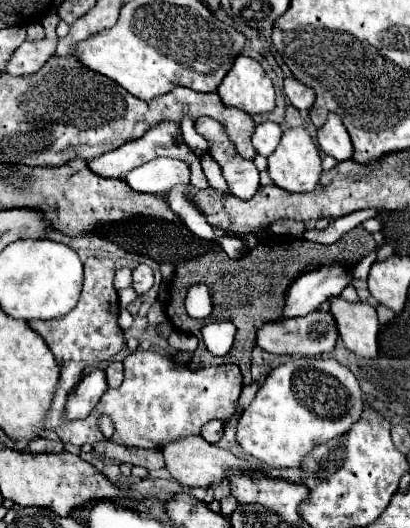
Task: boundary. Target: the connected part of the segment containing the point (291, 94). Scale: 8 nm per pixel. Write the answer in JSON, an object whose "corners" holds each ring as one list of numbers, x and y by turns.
{"corners":[[285,77,283,89,285,89,285,95,289,97,289,101,295,109,309,109,313,105,315,95,313,95,311,87,307,87,305,83,299,83,299,79]]}

